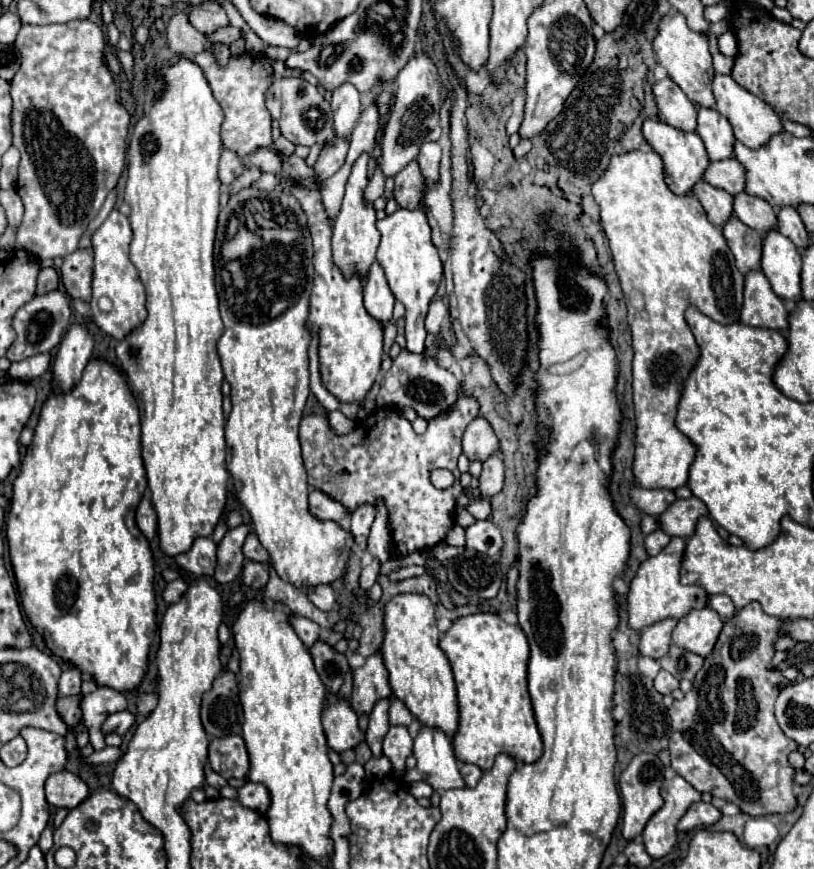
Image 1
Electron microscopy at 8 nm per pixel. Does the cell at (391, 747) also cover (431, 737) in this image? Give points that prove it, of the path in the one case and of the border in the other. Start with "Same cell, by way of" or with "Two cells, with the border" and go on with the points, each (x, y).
Two cells, with the border (412, 755), (414, 746), (413, 734)

